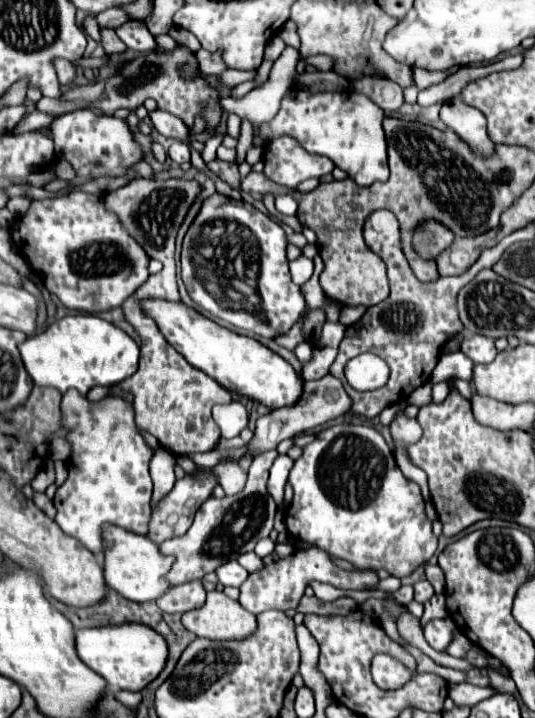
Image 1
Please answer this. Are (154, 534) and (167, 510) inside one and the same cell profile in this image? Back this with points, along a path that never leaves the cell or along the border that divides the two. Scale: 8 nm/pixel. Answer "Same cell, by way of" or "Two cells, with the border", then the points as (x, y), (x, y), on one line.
Same cell, by way of (155, 524)

